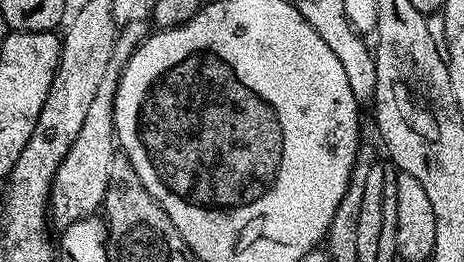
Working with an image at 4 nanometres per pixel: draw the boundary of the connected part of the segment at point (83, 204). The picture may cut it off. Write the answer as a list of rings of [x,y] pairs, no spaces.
[[[138,18],[118,29],[113,52],[105,70],[105,78],[101,78],[101,86],[97,86],[97,94],[85,114],[85,122],[81,122],[77,138],[73,138],[73,144],[69,146],[61,164],[57,166],[49,205],[49,220],[54,227],[56,224],[56,229],[68,228],[73,222],[82,220],[84,216],[92,215],[103,203],[105,186],[109,182],[109,162],[117,152],[113,106],[115,91],[119,85],[119,74],[127,65],[129,57],[147,39],[149,24],[147,28],[146,23],[148,24],[146,19]]]

